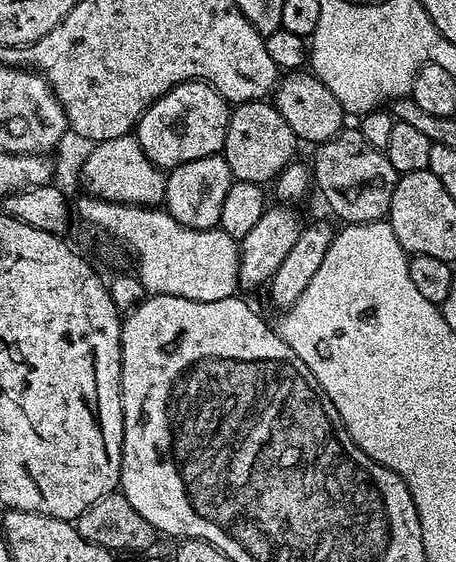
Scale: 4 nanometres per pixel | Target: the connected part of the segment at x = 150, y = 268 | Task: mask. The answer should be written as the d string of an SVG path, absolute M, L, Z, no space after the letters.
M180 225L177 228L177 232L169 232L169 236L153 236L153 248L141 248L141 252L145 252L145 277L141 281L143 282L146 293L155 296L182 296L183 298L191 298L195 302L219 302L223 298L234 295L235 241L231 238L231 234L227 234L219 226L215 228L184 228Z

